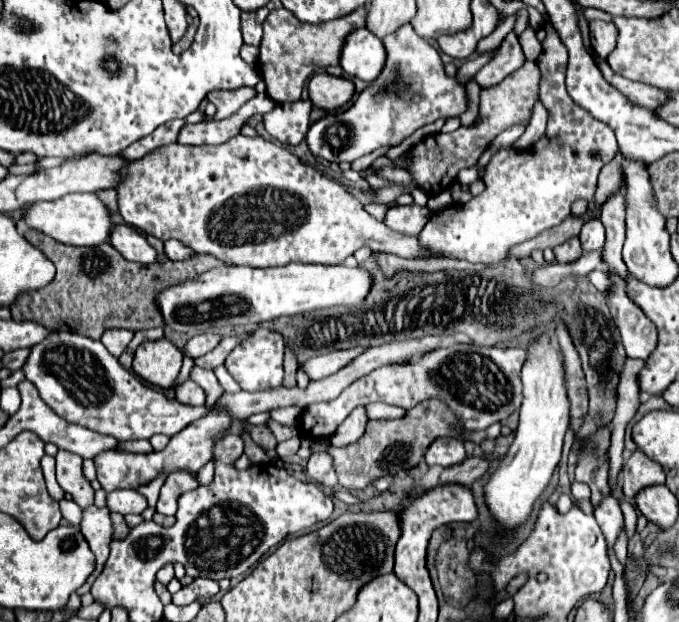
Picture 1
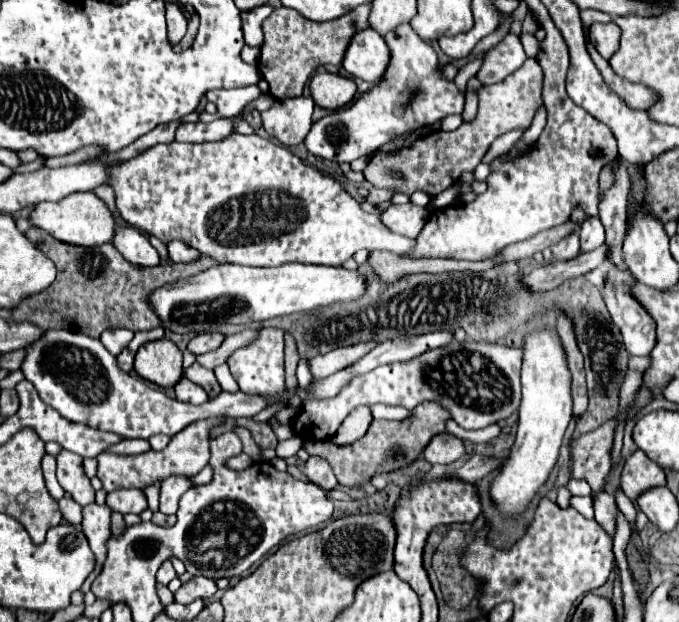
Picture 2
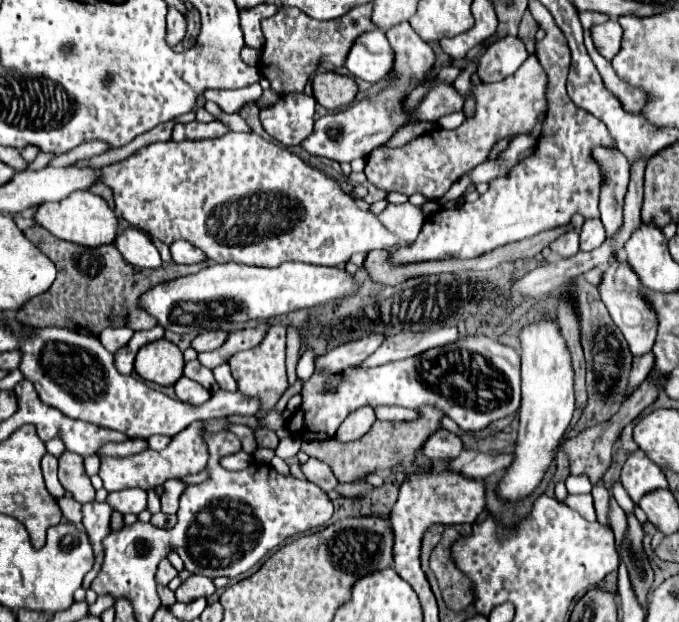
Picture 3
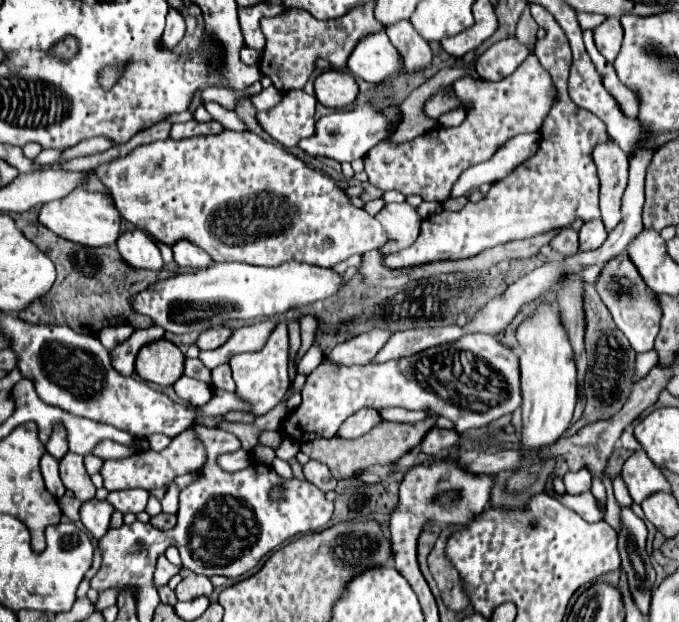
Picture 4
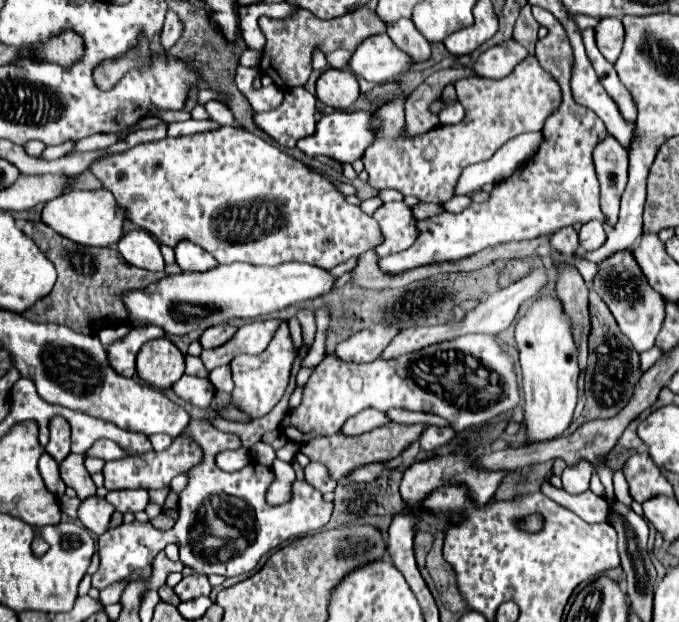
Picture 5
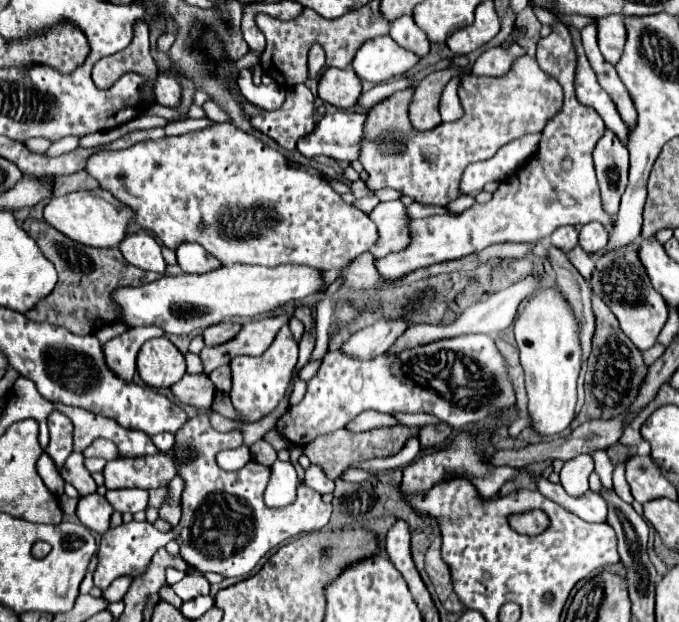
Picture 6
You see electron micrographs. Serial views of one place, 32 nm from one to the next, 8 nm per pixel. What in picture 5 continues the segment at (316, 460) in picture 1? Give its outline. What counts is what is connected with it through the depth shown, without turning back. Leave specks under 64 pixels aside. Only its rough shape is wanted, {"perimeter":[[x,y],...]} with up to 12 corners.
{"perimeter":[[322,464],[304,468],[306,482],[320,492],[332,492],[336,480]]}

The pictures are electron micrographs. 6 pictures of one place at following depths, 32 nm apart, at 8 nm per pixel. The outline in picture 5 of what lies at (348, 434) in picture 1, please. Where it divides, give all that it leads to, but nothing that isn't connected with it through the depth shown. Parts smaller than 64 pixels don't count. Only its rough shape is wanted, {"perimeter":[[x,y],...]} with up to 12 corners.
{"perimeter":[[362,410],[342,432],[362,434],[392,422],[384,412]]}

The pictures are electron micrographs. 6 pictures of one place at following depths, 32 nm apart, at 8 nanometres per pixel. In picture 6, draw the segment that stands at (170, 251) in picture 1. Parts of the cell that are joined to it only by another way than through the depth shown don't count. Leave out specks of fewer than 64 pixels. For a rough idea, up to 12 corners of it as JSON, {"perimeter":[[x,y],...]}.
{"perimeter":[[182,244],[178,266],[188,274],[206,274],[222,266],[202,246]]}

